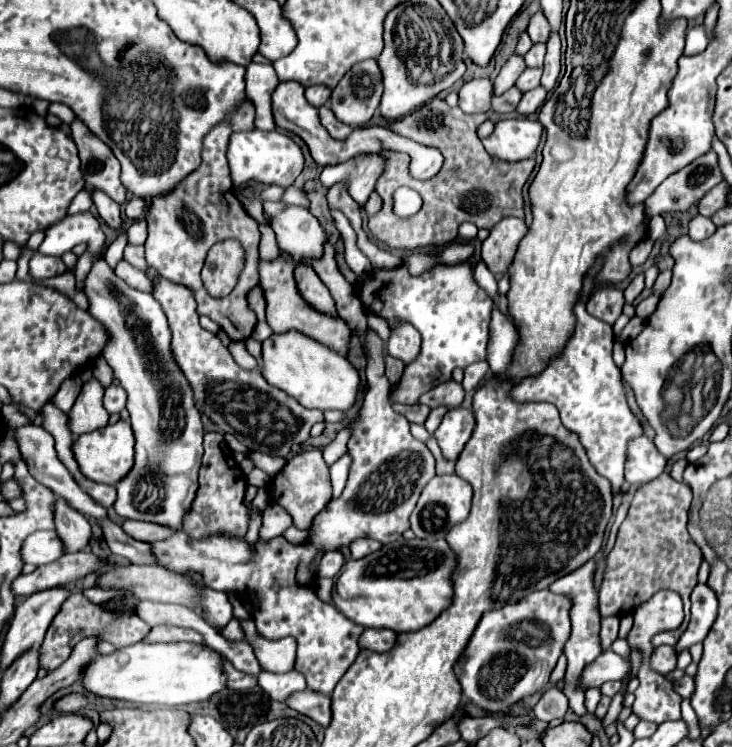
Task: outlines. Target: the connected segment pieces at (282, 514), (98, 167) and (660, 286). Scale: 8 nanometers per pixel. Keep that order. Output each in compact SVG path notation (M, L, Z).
M268 505L262 515L262 527L260 527L260 541L270 541L276 535L282 535L292 525L290 515L276 505Z
M82 121L70 123L72 139L80 151L82 161L82 175L86 185L94 189L102 189L110 197L126 197L126 189L120 181L120 163L110 151L108 145L104 145Z
M666 269L666 271L660 271L656 283L654 283L654 293L664 293L670 285L670 279L672 279L672 271Z

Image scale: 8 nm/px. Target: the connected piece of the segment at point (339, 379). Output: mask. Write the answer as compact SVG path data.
M300 331L272 333L262 341L262 377L308 409L348 411L360 393L360 375L346 357Z

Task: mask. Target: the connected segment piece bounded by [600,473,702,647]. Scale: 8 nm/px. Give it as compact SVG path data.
M662 473L660 479L640 487L632 501L630 501L630 509L628 515L624 519L624 523L620 525L618 537L616 537L616 545L610 551L610 555L606 557L606 565L604 565L604 579L600 585L600 613L602 617L622 617L624 613L632 613L638 605L640 605L640 597L642 599L650 599L656 591L660 589L670 589L676 591L682 601L684 601L684 613L686 619L678 629L672 631L662 631L658 635L652 637L652 645L660 647L660 645L676 645L680 635L686 631L688 621L690 621L690 593L694 589L696 575L698 575L698 567L702 563L702 551L696 547L696 543L690 539L688 529L686 529L686 521L688 521L688 505L692 501L692 491L688 485L674 481L670 475Z

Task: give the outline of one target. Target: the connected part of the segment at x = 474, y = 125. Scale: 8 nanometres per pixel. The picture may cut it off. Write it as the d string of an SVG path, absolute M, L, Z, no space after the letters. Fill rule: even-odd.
M432 99L430 103L422 105L420 109L404 115L402 119L390 121L386 127L402 137L410 137L418 143L430 145L440 149L444 155L444 167L440 169L438 177L430 181L416 181L408 175L408 161L410 157L405 153L386 151L380 153L386 157L384 173L376 181L374 191L382 197L382 209L370 217L368 229L376 241L392 249L416 251L416 249L430 249L428 245L444 245L456 239L458 225L464 221L472 221L478 227L492 229L504 217L522 217L524 219L524 199L522 187L532 173L536 159L530 157L526 161L516 161L508 165L494 165L490 155L486 153L484 145L480 143L476 131L488 117L480 115L466 115L460 107L448 107L442 99ZM396 187L410 187L418 191L424 199L422 209L402 223L390 223L390 201Z

